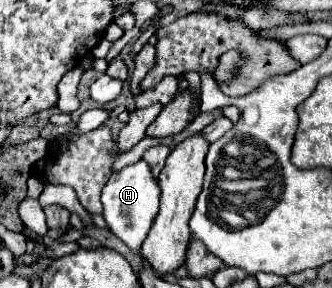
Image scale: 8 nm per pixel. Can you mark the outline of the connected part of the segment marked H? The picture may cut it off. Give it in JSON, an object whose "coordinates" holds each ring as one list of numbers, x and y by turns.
{"coordinates":[[138,161,134,165,124,167,118,173,112,173,108,183,102,189,102,217,106,221,106,227,124,241,134,253,140,251,140,243,146,239,152,221,158,213,158,199,160,189,156,187,156,179,152,173,148,173,148,165,144,161]]}

